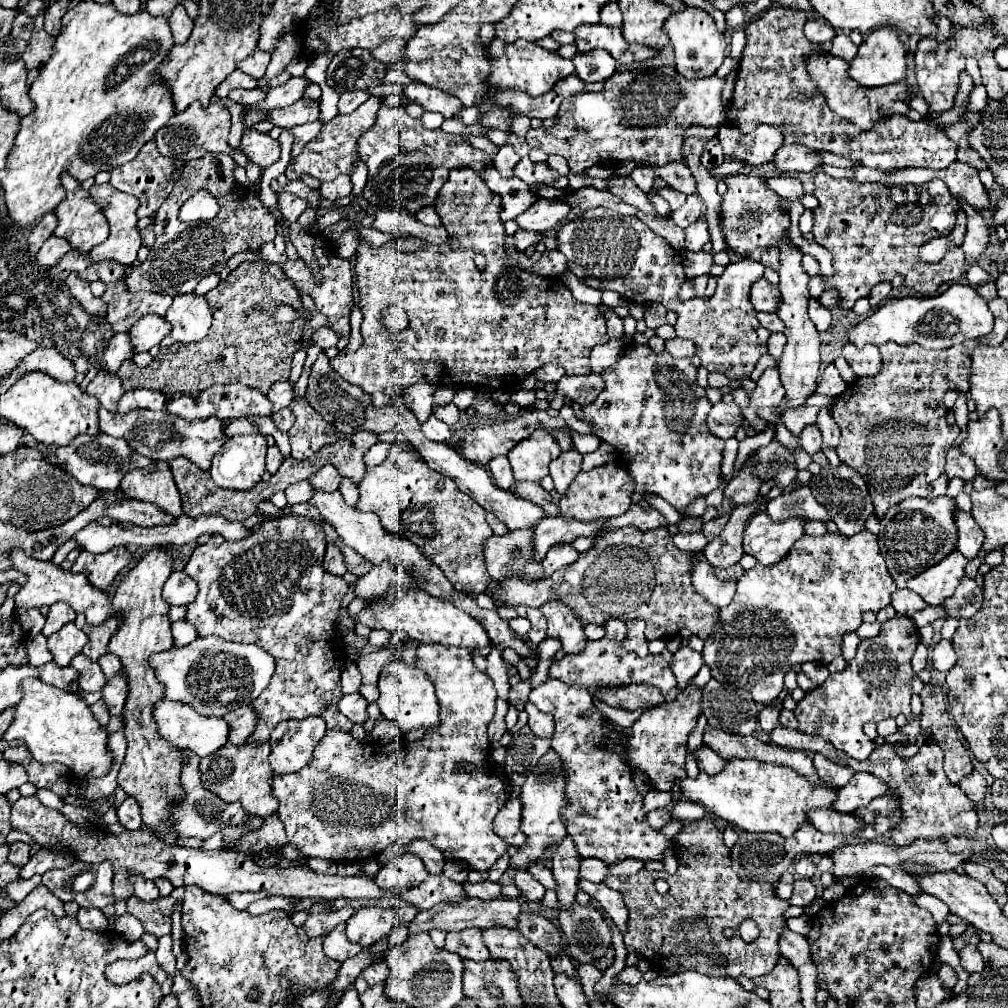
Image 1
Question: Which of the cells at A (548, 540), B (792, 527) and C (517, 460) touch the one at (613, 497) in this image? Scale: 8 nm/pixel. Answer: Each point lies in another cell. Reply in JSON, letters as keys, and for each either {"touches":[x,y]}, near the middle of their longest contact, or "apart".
{"A":{"touches":[580,520]},"B":"apart","C":"apart"}

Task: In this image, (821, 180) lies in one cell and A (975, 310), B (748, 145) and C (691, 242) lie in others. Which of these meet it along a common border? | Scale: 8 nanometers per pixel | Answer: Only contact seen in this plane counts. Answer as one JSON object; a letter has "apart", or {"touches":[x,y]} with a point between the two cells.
{"A":{"touches":[926,296]},"B":"apart","C":"apart"}

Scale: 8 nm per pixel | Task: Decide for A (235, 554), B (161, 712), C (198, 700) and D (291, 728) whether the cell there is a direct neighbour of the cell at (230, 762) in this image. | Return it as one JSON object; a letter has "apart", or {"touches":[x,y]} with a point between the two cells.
{"A":{"touches":[257,742]},"B":{"touches":[215,751]},"C":"apart","D":{"touches":[268,756]}}

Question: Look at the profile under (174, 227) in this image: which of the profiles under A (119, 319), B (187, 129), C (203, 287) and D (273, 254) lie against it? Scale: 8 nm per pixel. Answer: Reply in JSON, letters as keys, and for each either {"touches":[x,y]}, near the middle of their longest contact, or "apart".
{"A":{"touches":[144,290]},"B":{"touches":[207,153]},"C":{"touches":[204,277]},"D":{"touches":[275,237]}}

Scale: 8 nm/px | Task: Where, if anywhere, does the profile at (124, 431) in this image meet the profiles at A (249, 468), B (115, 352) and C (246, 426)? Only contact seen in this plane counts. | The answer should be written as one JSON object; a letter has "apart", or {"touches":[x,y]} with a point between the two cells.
{"A":{"touches":[216,452]},"B":"apart","C":{"touches":[225,429]}}

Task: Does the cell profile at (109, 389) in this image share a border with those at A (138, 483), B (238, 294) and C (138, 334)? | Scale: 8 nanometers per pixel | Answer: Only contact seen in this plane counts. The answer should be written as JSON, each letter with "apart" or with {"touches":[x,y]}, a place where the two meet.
{"A":"apart","B":{"touches":[120,382]},"C":"apart"}

